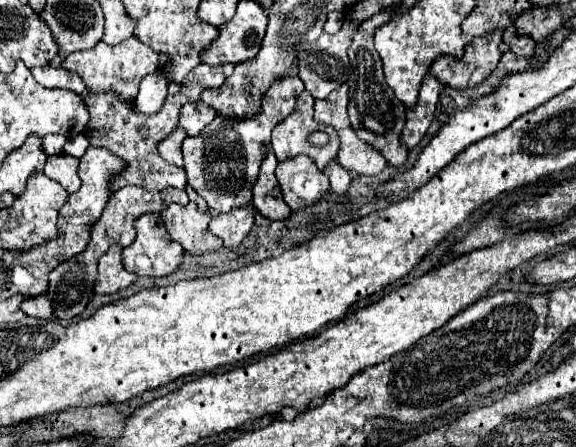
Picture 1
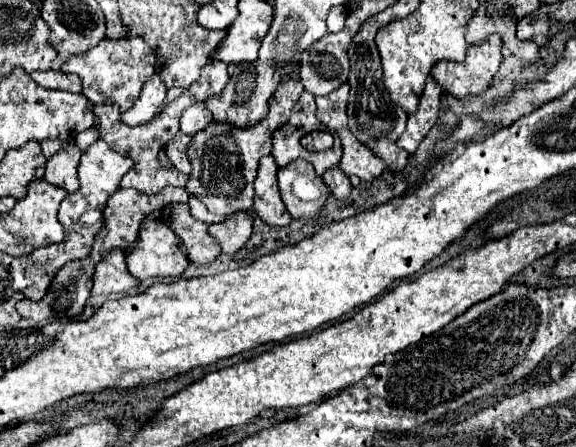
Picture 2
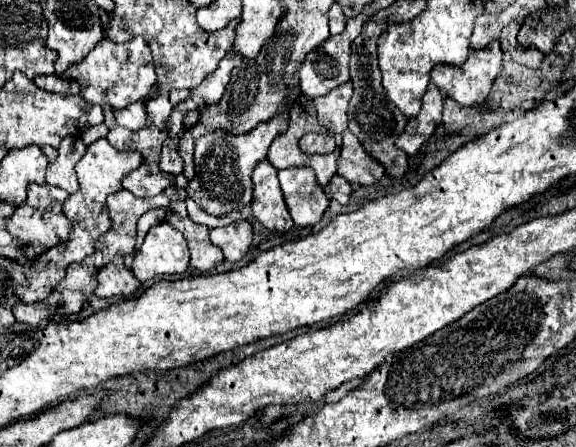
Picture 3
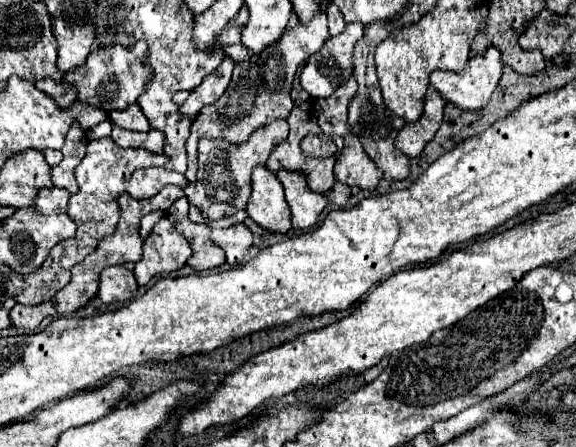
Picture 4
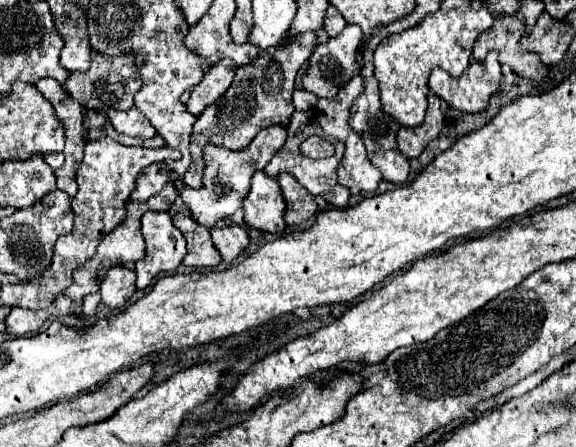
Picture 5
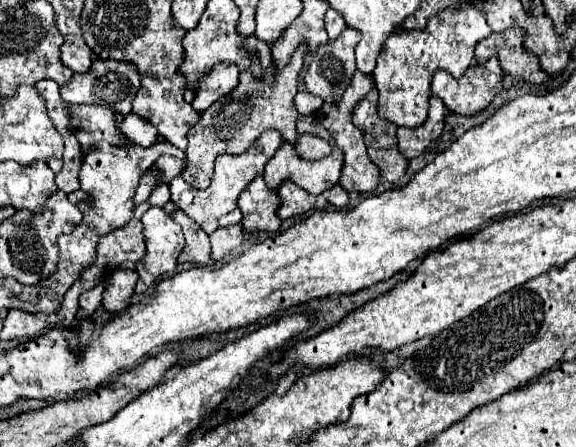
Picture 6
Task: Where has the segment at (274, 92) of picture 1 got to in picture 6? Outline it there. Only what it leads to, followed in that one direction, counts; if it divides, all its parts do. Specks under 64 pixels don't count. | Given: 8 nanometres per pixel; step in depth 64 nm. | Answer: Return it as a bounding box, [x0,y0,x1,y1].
[170,130,282,234]

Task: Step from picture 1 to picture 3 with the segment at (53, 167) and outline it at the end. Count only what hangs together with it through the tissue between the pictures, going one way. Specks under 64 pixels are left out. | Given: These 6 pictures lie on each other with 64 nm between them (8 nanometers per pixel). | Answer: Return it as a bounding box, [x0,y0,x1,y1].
[46,136,86,194]

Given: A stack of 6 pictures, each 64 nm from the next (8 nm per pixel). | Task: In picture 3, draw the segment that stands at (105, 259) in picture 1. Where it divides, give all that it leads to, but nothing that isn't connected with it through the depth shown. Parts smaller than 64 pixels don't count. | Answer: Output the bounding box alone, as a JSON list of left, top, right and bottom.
[96,264,140,298]

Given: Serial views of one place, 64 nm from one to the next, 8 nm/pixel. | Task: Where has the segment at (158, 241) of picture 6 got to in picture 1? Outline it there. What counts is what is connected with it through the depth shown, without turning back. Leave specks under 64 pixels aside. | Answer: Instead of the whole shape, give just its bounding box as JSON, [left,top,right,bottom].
[122,212,182,276]

